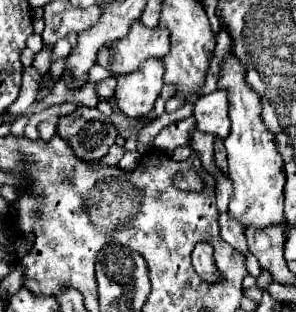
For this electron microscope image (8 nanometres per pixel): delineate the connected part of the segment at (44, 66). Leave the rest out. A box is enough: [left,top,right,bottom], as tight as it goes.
[32,46,53,76]

